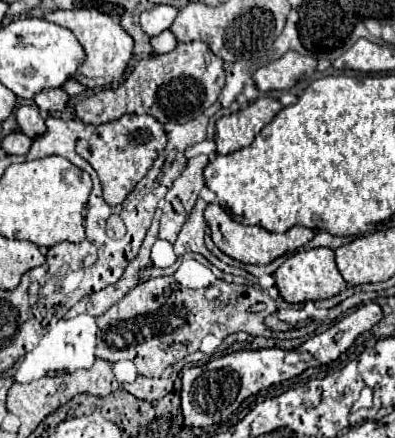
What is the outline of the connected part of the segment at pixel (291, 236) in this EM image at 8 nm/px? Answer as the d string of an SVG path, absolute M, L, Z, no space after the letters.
M208 203L206 211L204 211L204 219L210 227L210 235L212 235L214 245L222 253L226 253L228 257L232 257L240 263L252 263L252 265L268 265L276 257L280 257L284 253L294 253L296 249L304 247L314 237L314 231L308 227L292 227L286 233L270 233L270 231L256 227L256 225L236 223L218 203Z

